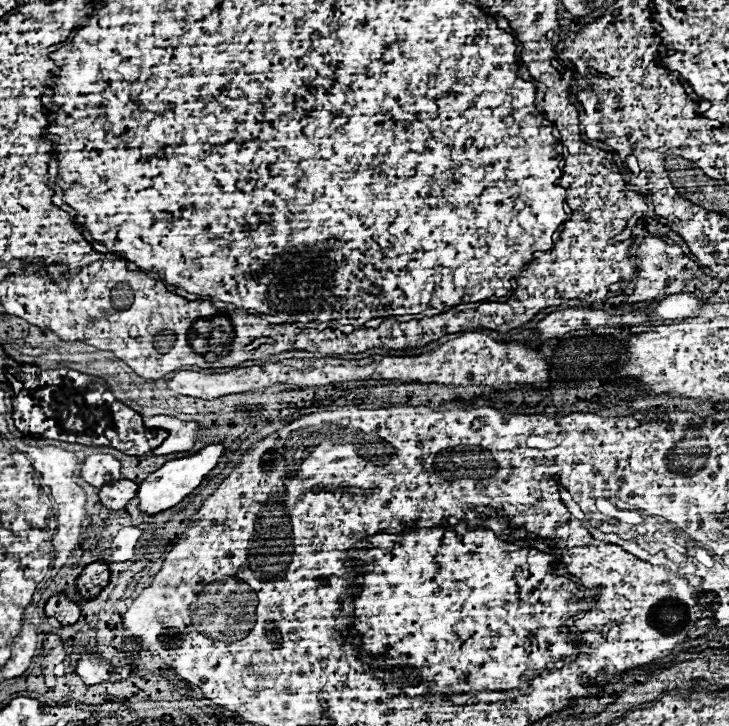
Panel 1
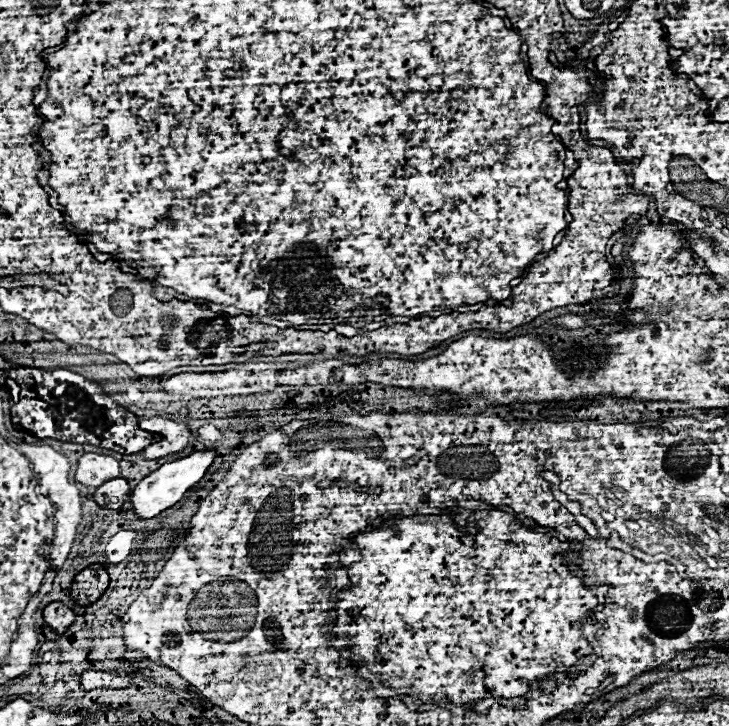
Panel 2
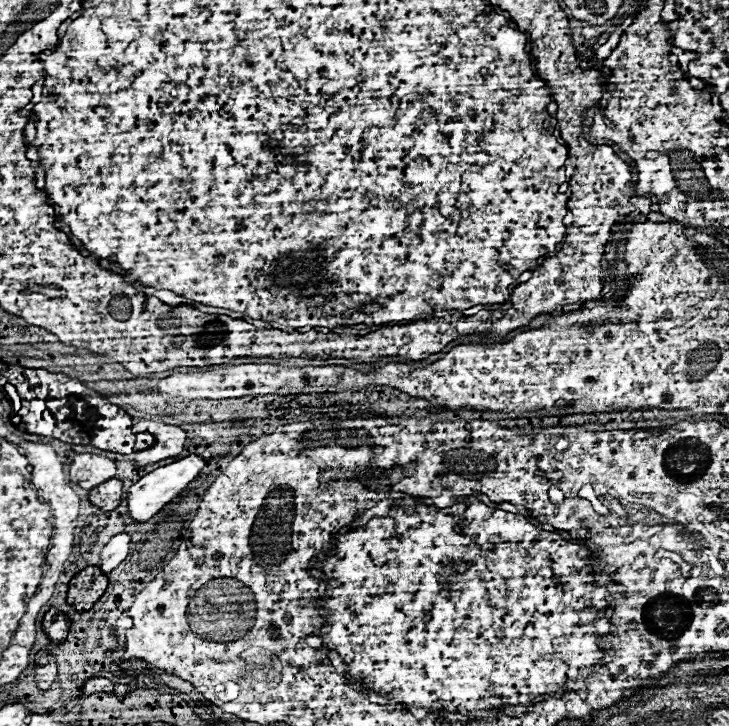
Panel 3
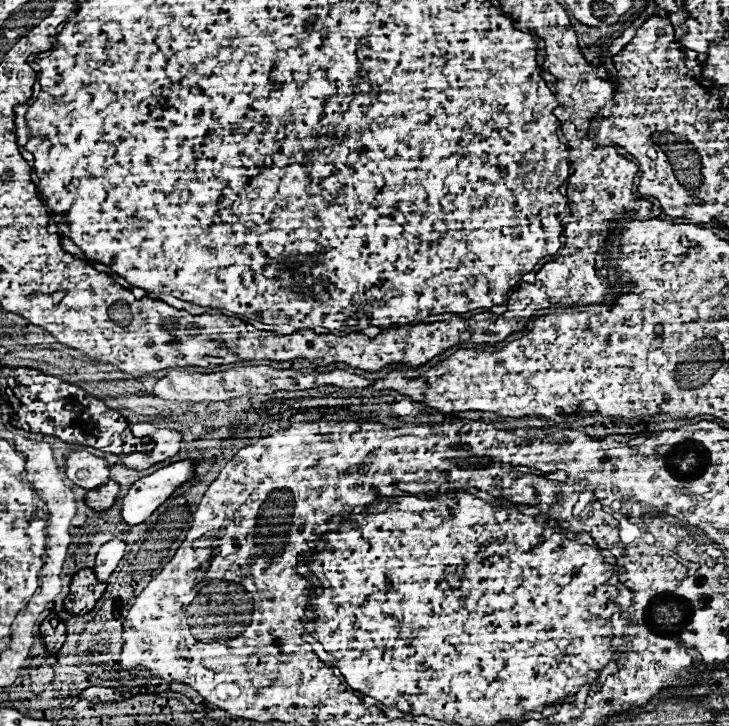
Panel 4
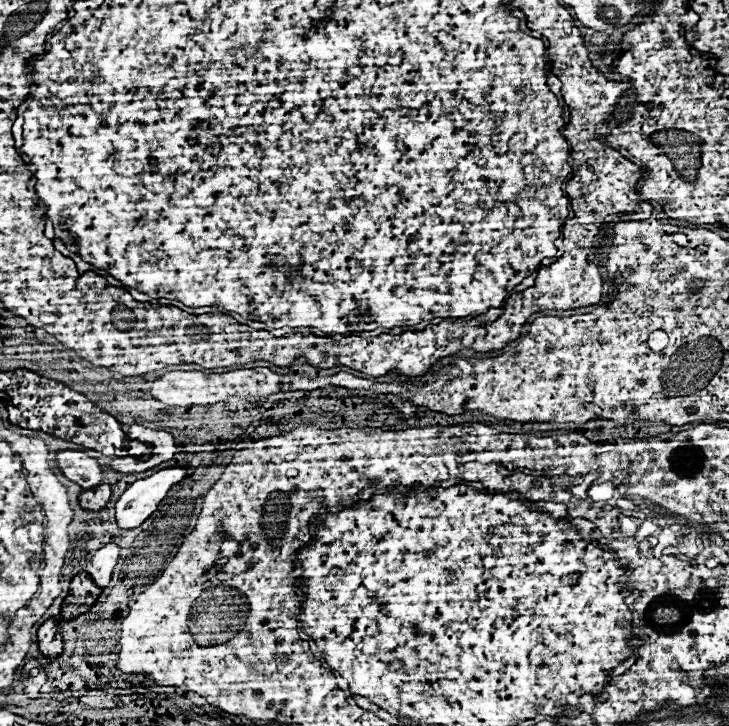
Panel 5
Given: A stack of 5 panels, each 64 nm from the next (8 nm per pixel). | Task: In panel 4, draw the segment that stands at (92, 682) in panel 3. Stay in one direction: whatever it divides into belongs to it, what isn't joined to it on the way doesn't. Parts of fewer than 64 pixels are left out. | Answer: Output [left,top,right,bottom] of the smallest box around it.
[80,686,124,702]

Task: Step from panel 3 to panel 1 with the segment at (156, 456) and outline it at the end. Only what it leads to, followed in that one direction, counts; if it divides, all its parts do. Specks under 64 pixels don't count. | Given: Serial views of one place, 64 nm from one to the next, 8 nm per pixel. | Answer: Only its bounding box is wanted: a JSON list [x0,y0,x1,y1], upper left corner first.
[144,416,198,456]

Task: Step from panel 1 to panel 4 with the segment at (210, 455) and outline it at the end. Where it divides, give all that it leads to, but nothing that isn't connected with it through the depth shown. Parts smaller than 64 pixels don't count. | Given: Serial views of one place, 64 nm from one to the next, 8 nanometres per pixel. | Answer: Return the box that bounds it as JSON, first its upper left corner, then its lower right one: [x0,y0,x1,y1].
[120,460,196,526]

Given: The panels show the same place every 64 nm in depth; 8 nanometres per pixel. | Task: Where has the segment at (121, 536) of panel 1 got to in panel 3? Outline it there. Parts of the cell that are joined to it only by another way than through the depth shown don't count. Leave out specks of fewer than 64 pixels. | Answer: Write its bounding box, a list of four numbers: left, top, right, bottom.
[100,534,130,574]

